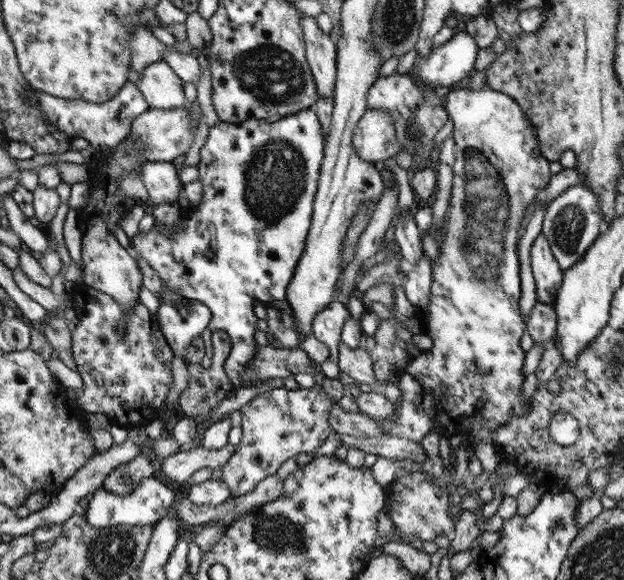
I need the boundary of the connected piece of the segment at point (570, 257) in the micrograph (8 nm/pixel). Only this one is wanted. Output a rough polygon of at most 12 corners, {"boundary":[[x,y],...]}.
{"boundary":[[584,184],[548,204],[554,258],[570,268],[599,237],[602,209]]}

